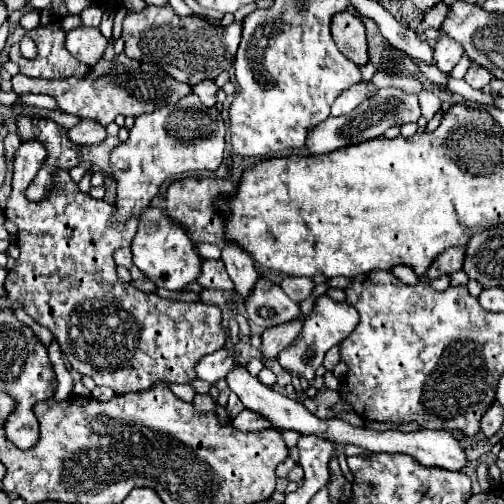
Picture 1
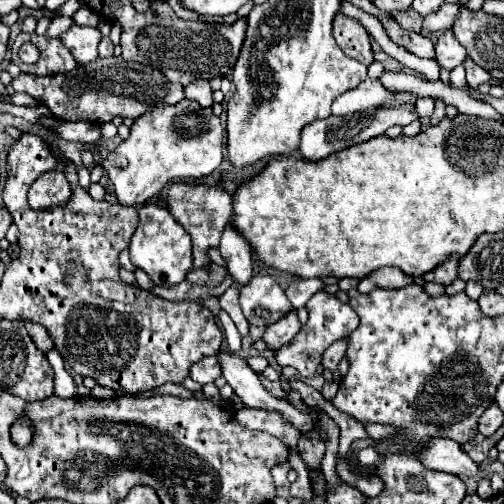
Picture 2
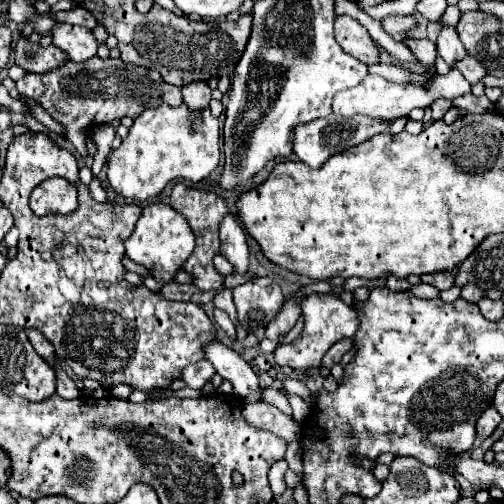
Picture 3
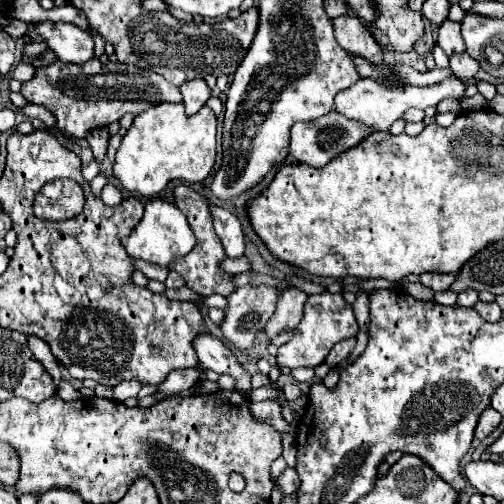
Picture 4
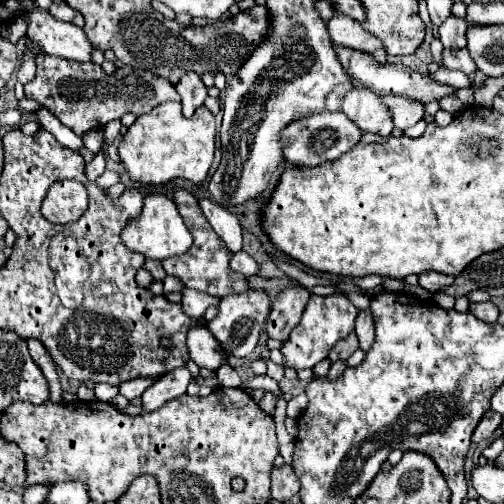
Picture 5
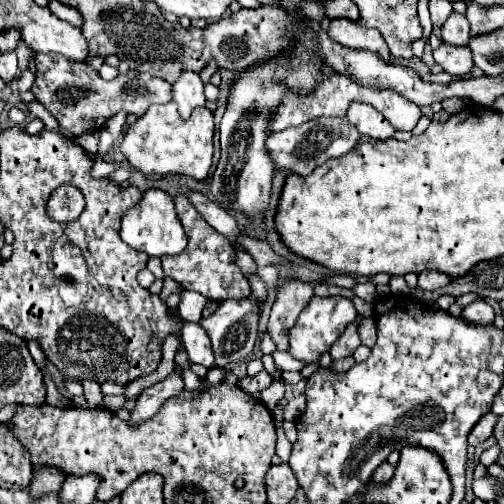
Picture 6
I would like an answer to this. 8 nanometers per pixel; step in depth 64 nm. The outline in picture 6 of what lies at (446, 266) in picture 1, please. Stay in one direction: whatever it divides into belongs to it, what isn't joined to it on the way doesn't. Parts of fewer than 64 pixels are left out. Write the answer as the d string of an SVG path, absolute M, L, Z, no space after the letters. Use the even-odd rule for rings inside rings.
M424 270L418 274L418 286L422 290L438 290L450 282L452 282L452 278L448 274L442 274L436 270Z

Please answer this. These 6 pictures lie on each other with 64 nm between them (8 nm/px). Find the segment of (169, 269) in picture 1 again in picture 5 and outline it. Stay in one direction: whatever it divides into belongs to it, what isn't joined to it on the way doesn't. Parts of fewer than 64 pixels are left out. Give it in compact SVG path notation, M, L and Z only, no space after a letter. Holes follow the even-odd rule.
M148 194L144 198L142 214L136 220L128 222L128 228L124 228L122 242L126 244L128 250L138 252L144 258L162 262L164 258L188 252L192 246L192 234L188 232L182 216L176 210L176 204L170 198L166 198L164 194Z

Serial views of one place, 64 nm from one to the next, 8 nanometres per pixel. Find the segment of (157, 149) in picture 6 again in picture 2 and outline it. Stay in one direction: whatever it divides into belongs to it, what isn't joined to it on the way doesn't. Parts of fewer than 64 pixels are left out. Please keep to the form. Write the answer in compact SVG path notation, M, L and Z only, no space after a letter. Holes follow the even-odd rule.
M188 98L180 100L174 106L154 108L148 114L136 118L134 124L130 126L128 140L120 142L102 162L102 168L108 172L114 184L118 202L122 206L144 206L146 200L158 194L170 180L186 180L212 174L222 162L222 132L224 128L220 124L220 118L212 114L212 108L202 108L198 102Z

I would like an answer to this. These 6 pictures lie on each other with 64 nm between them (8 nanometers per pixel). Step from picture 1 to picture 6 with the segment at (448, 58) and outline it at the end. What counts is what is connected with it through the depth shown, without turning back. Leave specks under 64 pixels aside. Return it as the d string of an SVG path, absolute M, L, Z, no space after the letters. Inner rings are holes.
M452 12L450 18L444 22L444 26L440 28L440 38L442 42L452 46L466 46L470 40L470 28L466 16Z

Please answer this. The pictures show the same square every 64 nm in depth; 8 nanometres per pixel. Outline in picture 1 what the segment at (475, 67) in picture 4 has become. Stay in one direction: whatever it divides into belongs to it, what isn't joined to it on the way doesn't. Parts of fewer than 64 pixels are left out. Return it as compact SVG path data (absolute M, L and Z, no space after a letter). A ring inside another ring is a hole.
M472 64L472 66L470 66L470 70L466 72L464 80L466 80L472 88L482 90L482 88L484 88L484 86L488 86L488 82L492 80L492 74L488 74L488 72L486 72L486 68L482 68L480 64Z

